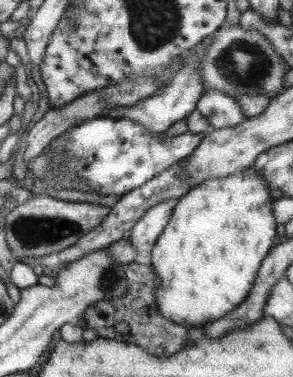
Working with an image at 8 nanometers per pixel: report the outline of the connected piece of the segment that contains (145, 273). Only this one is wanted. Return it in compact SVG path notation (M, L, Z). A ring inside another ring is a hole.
M134 261L125 265L125 280L128 288L118 299L100 300L89 305L84 313L78 317L76 325L80 329L92 329L98 338L107 340L122 340L140 346L142 350L156 358L168 358L182 348L184 339L187 337L185 326L176 325L174 322L165 319L158 312L156 304L156 289L160 280L150 263ZM124 321L128 327L127 334L120 334L114 330L114 323Z

